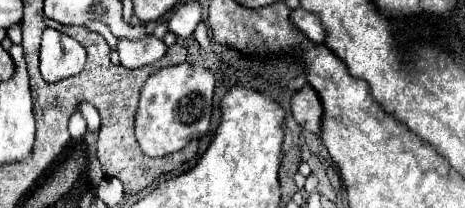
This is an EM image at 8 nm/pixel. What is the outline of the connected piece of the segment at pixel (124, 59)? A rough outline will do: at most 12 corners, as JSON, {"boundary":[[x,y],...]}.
{"boundary":[[152,34],[118,40],[120,64],[142,68],[168,46]]}

